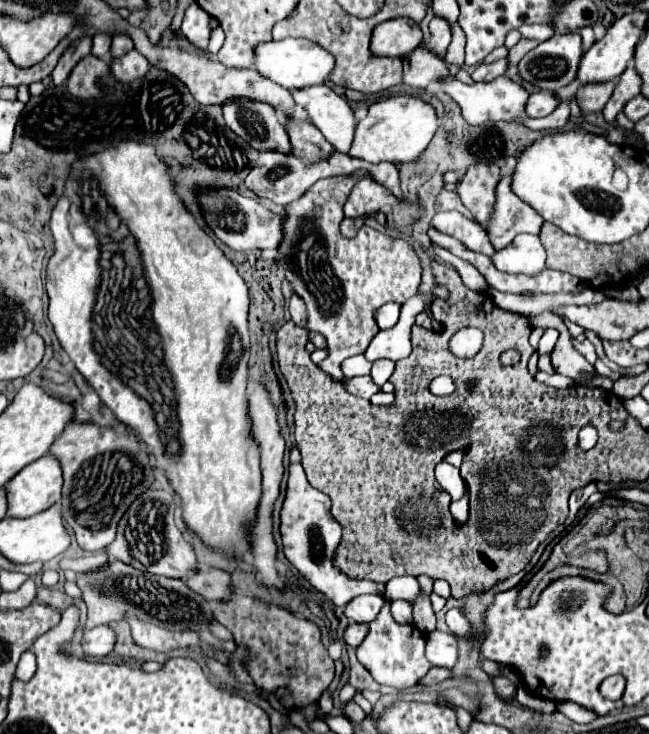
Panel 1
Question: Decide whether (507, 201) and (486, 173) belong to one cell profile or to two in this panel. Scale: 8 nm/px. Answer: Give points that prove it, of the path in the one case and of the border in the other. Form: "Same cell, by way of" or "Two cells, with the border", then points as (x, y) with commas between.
Two cells, with the border (484, 226), (488, 224), (490, 215), (492, 215), (493, 213), (493, 208), (496, 204), (496, 187), (501, 177)

